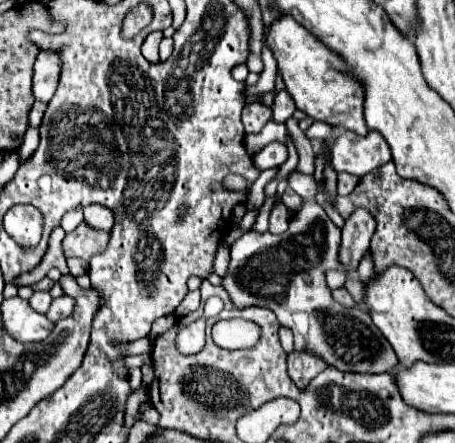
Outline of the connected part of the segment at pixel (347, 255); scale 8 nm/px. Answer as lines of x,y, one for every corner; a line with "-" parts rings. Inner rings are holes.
356,210
352,218
346,220
342,228
342,246
338,252
338,262
344,264
348,274
356,272
360,260
366,256
374,226
376,222
366,210

